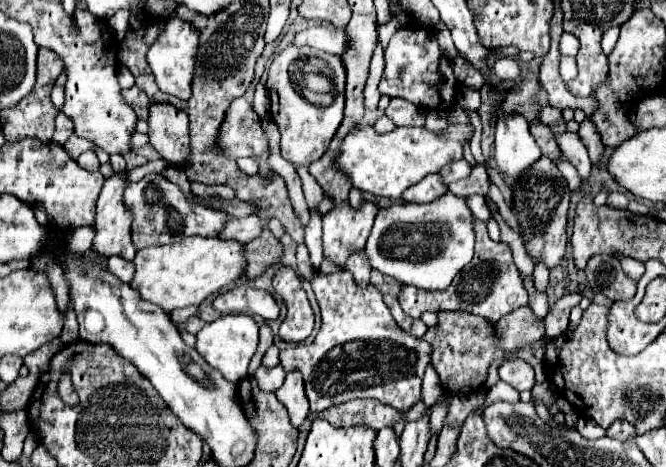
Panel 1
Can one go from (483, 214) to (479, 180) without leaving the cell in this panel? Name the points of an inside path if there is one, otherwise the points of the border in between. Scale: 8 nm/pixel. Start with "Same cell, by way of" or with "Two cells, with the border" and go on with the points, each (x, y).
Two cells, with the border (466, 197), (470, 196), (471, 194), (480, 194), (481, 196), (487, 198)

